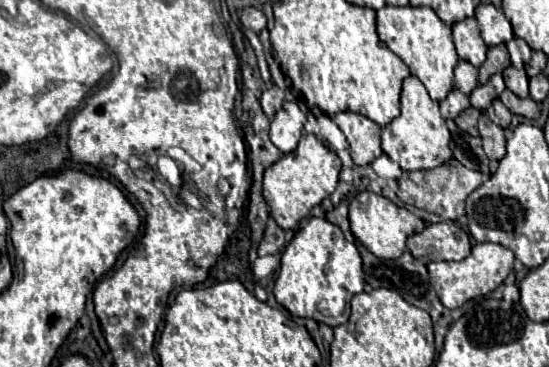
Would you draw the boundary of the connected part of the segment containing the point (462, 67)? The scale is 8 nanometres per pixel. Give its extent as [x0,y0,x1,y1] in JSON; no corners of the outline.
[454,61,478,95]

